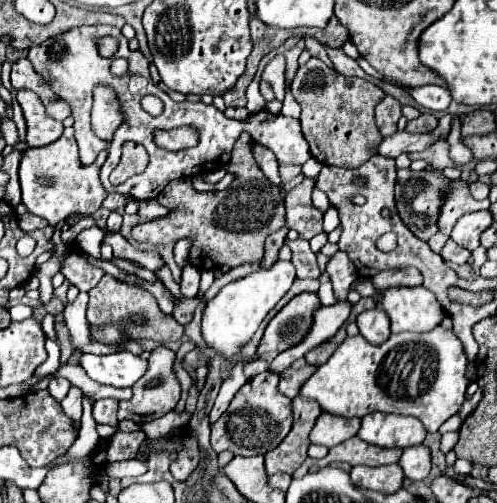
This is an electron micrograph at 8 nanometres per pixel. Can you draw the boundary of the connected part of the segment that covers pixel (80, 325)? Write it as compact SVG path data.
M80 293L72 303L64 305L64 321L70 329L70 335L74 335L74 345L86 345L90 343L90 323L86 319L86 305L88 305L88 293Z

